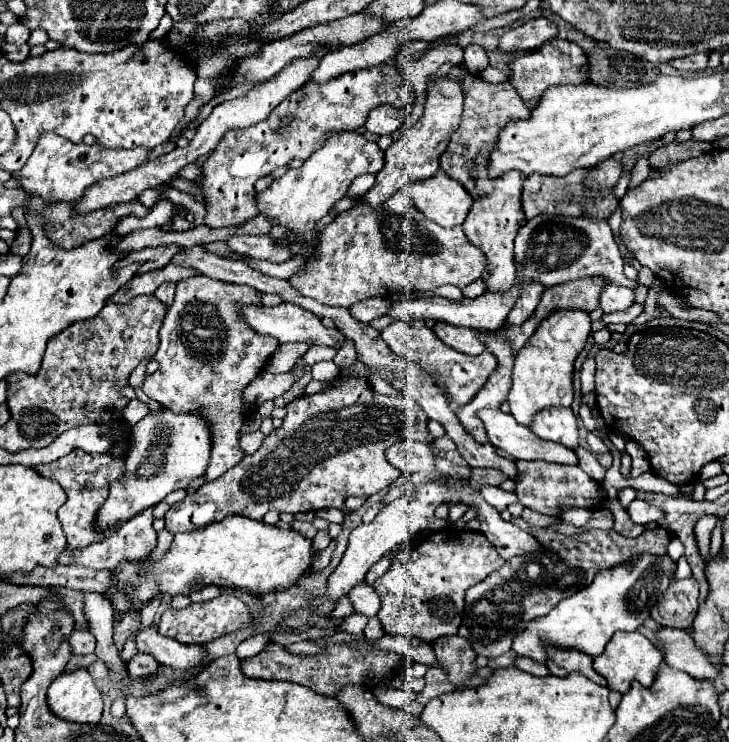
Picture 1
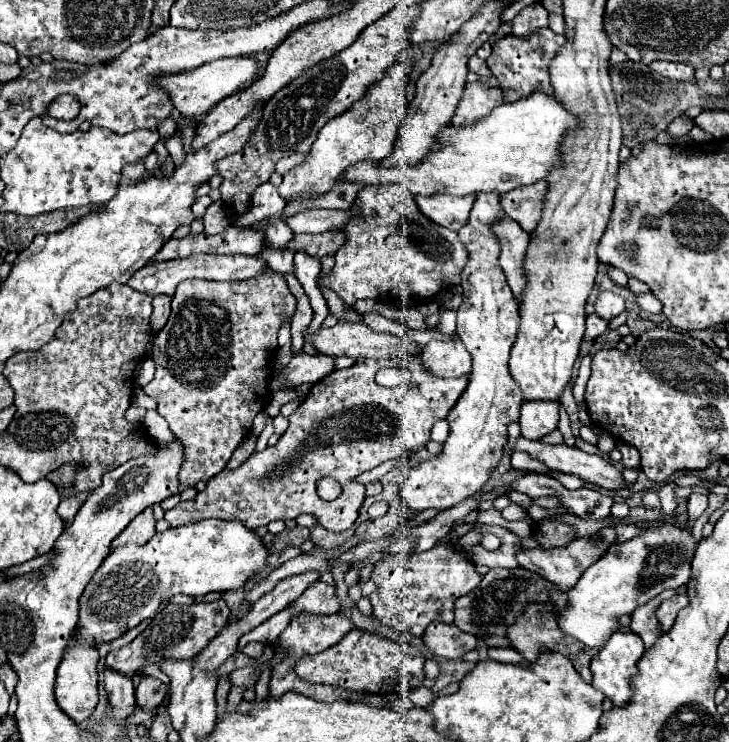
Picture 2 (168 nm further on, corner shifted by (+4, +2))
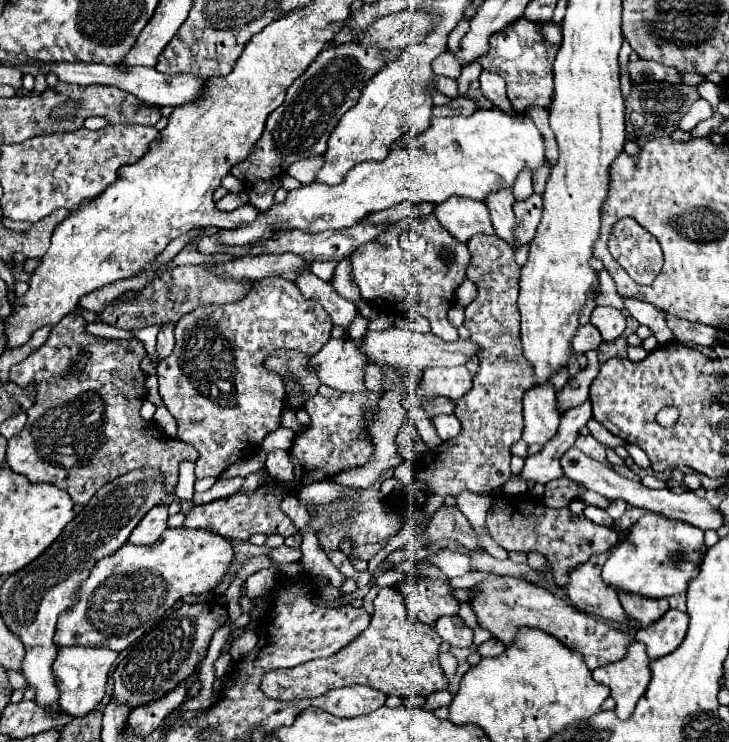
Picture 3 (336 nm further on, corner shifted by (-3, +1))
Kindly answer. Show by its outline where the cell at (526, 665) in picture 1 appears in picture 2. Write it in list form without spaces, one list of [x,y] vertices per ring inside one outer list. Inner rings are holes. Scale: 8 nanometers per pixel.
[[[491,647],[489,649],[489,657],[493,661],[501,661],[501,663],[511,663],[511,665],[521,665],[523,657],[519,657],[519,653],[515,653],[513,647]]]

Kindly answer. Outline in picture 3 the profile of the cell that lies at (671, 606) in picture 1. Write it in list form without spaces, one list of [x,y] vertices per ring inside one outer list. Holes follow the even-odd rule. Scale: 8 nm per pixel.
[[[668,610],[660,620],[656,620],[648,630],[636,630],[636,640],[646,644],[650,660],[662,658],[676,650],[686,636],[688,614],[678,610]]]

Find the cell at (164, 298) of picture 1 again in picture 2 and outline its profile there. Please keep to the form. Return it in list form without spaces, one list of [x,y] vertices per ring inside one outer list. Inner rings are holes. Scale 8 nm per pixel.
[[[157,295],[157,297],[153,297],[151,327],[153,327],[155,333],[157,333],[157,331],[167,323],[169,311],[171,311],[171,297],[169,297],[169,295]]]

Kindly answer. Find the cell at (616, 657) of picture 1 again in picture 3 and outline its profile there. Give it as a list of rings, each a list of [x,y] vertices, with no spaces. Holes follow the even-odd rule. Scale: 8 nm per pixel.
[[[634,642],[630,646],[630,652],[608,666],[600,666],[592,672],[594,680],[600,684],[606,684],[610,688],[610,696],[616,702],[614,712],[620,718],[630,718],[636,702],[644,694],[650,682],[650,670],[648,670],[648,654],[644,650],[644,644]]]

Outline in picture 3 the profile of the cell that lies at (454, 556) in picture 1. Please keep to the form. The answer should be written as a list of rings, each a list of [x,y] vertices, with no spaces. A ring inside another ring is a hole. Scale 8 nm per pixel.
[[[444,576],[438,578],[414,578],[398,584],[406,598],[406,606],[412,618],[422,624],[434,626],[440,616],[452,616],[458,612],[458,600],[452,596],[452,586]]]

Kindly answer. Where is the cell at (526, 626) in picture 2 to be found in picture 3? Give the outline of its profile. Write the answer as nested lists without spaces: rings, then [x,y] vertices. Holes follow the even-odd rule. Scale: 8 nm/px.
[[[490,574],[482,582],[470,586],[470,592],[472,598],[468,600],[468,604],[476,614],[478,626],[486,628],[494,638],[498,638],[506,646],[512,644],[518,628],[538,628],[558,638],[570,650],[580,652],[586,658],[586,666],[594,670],[608,662],[618,662],[628,652],[628,646],[634,642],[634,638],[628,632],[620,632],[618,628],[612,628],[604,622],[596,622],[594,616],[576,610],[574,606],[566,604],[562,598],[554,596],[546,588],[526,582],[522,578]]]

